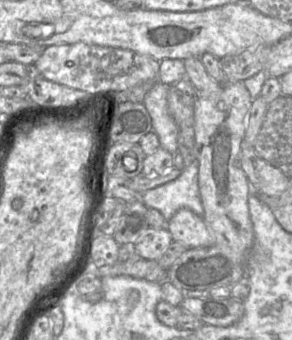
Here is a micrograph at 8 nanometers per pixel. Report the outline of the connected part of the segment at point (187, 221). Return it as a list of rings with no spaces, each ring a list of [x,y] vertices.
[[[181,208],[167,222],[167,229],[173,241],[188,249],[207,247],[214,244],[214,238],[203,218],[188,208]]]

